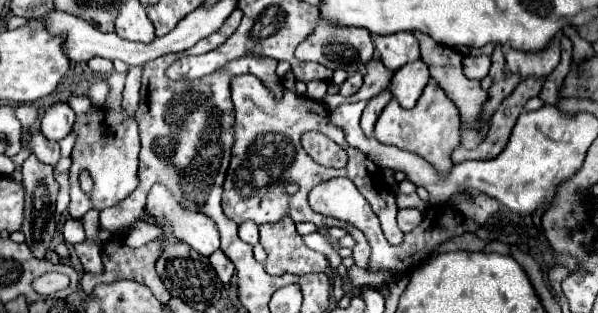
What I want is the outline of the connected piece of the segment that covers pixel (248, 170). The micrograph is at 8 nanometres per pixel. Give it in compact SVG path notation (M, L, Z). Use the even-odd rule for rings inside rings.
M255 75L235 77L231 83L231 99L235 105L235 147L233 147L233 157L231 157L231 165L225 179L225 191L223 191L223 211L231 221L235 221L237 225L245 221L255 221L261 225L261 223L275 223L283 219L285 215L289 215L295 223L311 221L319 229L343 227L355 239L355 249L353 249L355 265L367 269L371 247L367 239L363 237L363 233L355 229L353 225L347 225L345 221L337 221L333 217L313 213L313 209L309 209L309 203L307 203L307 193L321 181L327 181L331 177L347 177L357 183L357 189L361 191L363 197L367 197L375 215L381 219L385 239L391 245L399 245L403 241L403 231L399 231L395 221L397 203L395 203L395 193L391 185L387 186L383 183L381 169L377 165L373 169L373 161L369 157L365 157L359 149L347 145L343 131L329 123L329 111L323 105L319 105L313 99L297 97L295 93L287 89L283 99L273 99L273 95L263 87L263 83ZM307 131L319 131L327 135L329 139L333 139L339 147L347 151L349 163L343 169L327 169L315 163L301 147L301 135ZM371 175L373 175L373 183L371 183ZM287 183L299 185L299 193L295 197L287 195L281 189Z

